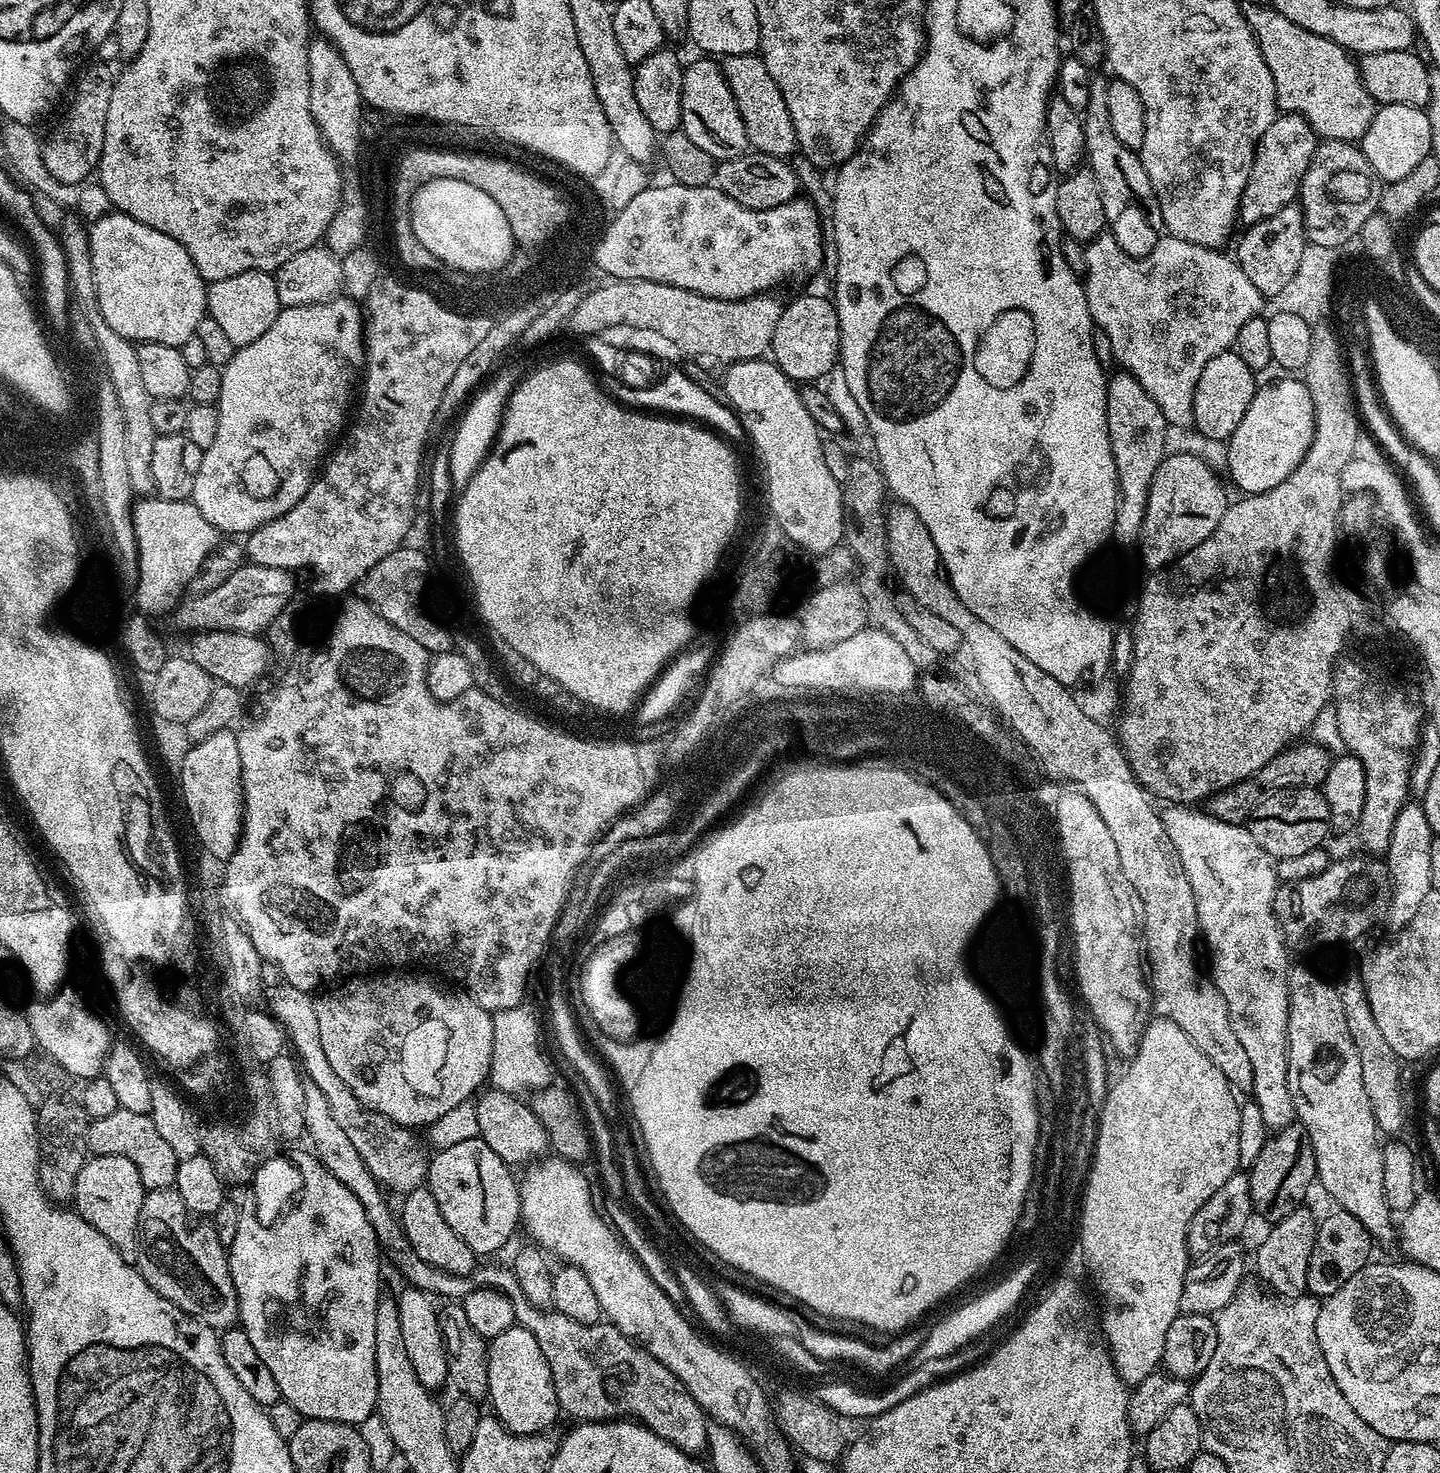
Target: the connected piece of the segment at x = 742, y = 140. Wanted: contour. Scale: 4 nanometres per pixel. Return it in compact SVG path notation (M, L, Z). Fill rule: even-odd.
M700 58L692 65L684 68L684 77L682 78L682 118L680 119L680 128L689 136L690 141L694 142L699 149L713 156L714 160L729 160L735 156L743 156L749 151L750 145L746 126L742 122L742 114L738 114L738 102L734 102L734 94L728 85L728 79L724 76L723 67L715 59Z

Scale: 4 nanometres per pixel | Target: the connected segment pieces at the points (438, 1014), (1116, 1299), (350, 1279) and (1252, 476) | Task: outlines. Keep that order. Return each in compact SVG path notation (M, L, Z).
M388 970L383 974L360 974L355 978L348 978L343 981L339 986L341 988L333 987L333 992L325 991L324 997L319 997L318 1000L318 1030L322 1033L322 1050L326 1050L326 1059L330 1062L330 1067L334 1070L334 1074L338 1074L338 1078L342 1078L342 1082L346 1082L346 1086L350 1086L350 1090L354 1094L354 1098L358 1098L358 1102L362 1102L370 1110L374 1110L378 1114L383 1116L389 1116L394 1123L402 1125L404 1128L411 1128L413 1130L420 1130L420 1127L430 1126L438 1118L442 1118L442 1114L446 1114L449 1110L454 1110L459 1104L469 1103L485 1087L486 1081L489 1079L492 1071L492 1055L494 1054L494 1026L492 1025L492 1013L488 1009L484 1008L477 1000L473 1000L471 996L467 994L461 994L459 991L456 992L443 992L440 988L435 988L432 984L427 984L424 980L419 980L416 976L404 976L408 974L401 974L396 970Z
M1160 1014L1149 1019L1144 1026L1144 1033L1140 1036L1140 1045L1136 1047L1135 1056L1127 1061L1128 1069L1120 1076L1120 1081L1107 1089L1104 1104L1100 1107L1099 1127L1096 1130L1095 1151L1092 1153L1091 1168L1088 1171L1088 1182L1083 1186L1082 1203L1079 1208L1078 1240L1080 1236L1080 1252L1084 1255L1084 1264L1100 1291L1100 1300L1104 1303L1102 1312L1102 1331L1104 1341L1108 1343L1108 1352L1120 1375L1123 1384L1134 1386L1142 1382L1142 1378L1161 1367L1164 1351L1166 1350L1166 1334L1174 1322L1174 1318L1181 1315L1184 1303L1184 1283L1190 1267L1190 1253L1188 1248L1188 1227L1194 1214L1201 1209L1202 1204L1224 1182L1238 1172L1240 1164L1240 1108L1236 1105L1237 1093L1232 1083L1194 1046L1194 1042L1178 1038L1176 1023L1167 1015Z
M324 1168L324 1228L314 1228L308 1242L298 1248L264 1250L254 1246L254 1234L250 1234L250 1244L246 1244L244 1234L233 1231L227 1250L240 1310L239 1327L258 1350L262 1362L266 1362L270 1374L274 1374L282 1399L310 1420L337 1420L360 1426L363 1420L373 1419L378 1398L374 1314L382 1295L382 1253L362 1202Z
M1284 378L1273 384L1261 383L1254 398L1238 422L1238 430L1228 437L1228 472L1244 494L1274 490L1278 482L1286 482L1302 462L1314 438L1314 402L1303 379Z

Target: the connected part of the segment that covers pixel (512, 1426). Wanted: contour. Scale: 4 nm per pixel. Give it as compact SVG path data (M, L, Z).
M513 1326L489 1343L488 1400L496 1419L519 1436L547 1433L556 1416L561 1415L550 1366L546 1366L546 1358L542 1358L542 1350L530 1330Z

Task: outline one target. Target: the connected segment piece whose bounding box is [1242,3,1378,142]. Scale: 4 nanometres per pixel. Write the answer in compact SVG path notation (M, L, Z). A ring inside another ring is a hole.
M1245 3L1242 11L1256 34L1266 66L1270 66L1276 87L1277 109L1284 114L1306 118L1317 137L1324 140L1359 142L1378 107L1376 99L1362 82L1359 63L1347 48L1330 42L1330 38L1302 30L1298 22L1290 22L1286 14L1264 4Z

